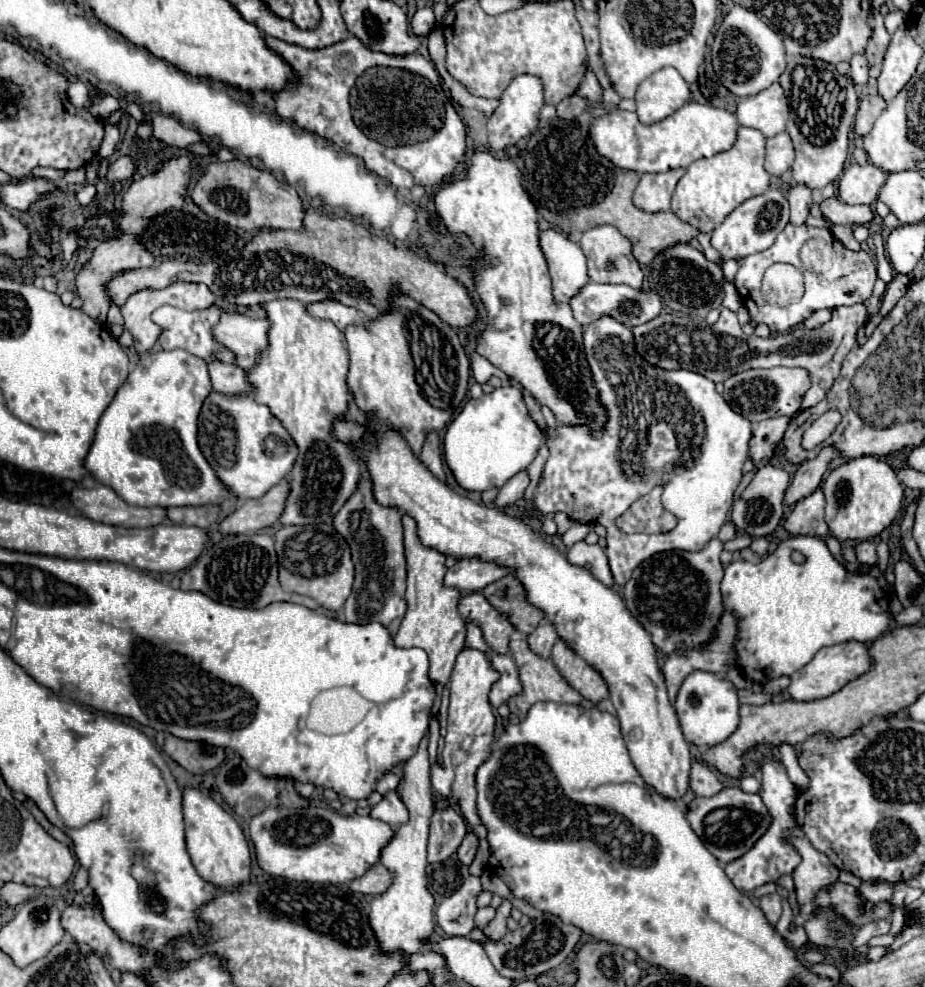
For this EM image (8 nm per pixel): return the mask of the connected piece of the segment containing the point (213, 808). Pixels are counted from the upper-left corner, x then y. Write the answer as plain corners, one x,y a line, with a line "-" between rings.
194,788
184,790
184,824
186,846
196,872
210,884
222,890
238,888
250,880
250,848
240,824
220,808
210,796

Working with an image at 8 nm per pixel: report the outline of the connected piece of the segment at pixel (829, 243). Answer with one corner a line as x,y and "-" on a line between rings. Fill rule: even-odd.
788,224
776,236
776,242
768,250
746,256
744,264
740,266
740,270
736,274
734,286
740,294
742,304
750,312
752,324
764,322
764,324
768,324
768,328
772,332
786,332
786,330
802,324
818,308
832,310
838,306
852,306
852,304
864,302
872,294
874,280
876,280
876,262
874,262
872,254
868,254
864,250
852,252
852,250
844,248
826,228
814,228
814,226
806,226
806,224
804,226
-
776,262
788,262
792,266
802,268
806,294
800,302
790,304
790,306
772,306
762,298
762,292
760,292
762,276
764,276
766,268
770,268

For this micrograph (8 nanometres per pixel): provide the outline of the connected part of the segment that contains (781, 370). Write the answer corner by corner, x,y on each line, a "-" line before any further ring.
776,366
768,370
746,370
746,372
730,376
724,382
722,396
734,412
742,414
750,422
762,422
766,418
794,416
800,410
806,388
810,388
810,372
806,372
804,368

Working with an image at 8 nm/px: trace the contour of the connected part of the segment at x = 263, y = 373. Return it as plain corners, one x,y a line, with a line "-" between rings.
272,300
264,306
272,322
268,332
270,346
262,354
260,364
248,372
248,380
254,386
252,398
270,408
298,446
294,468
288,472
290,490
280,522
282,526
330,522
356,490
362,468
350,456
350,444
334,440
330,432
330,424
338,416
346,416
348,410
346,368
350,360
342,332
330,320
308,316
298,300

